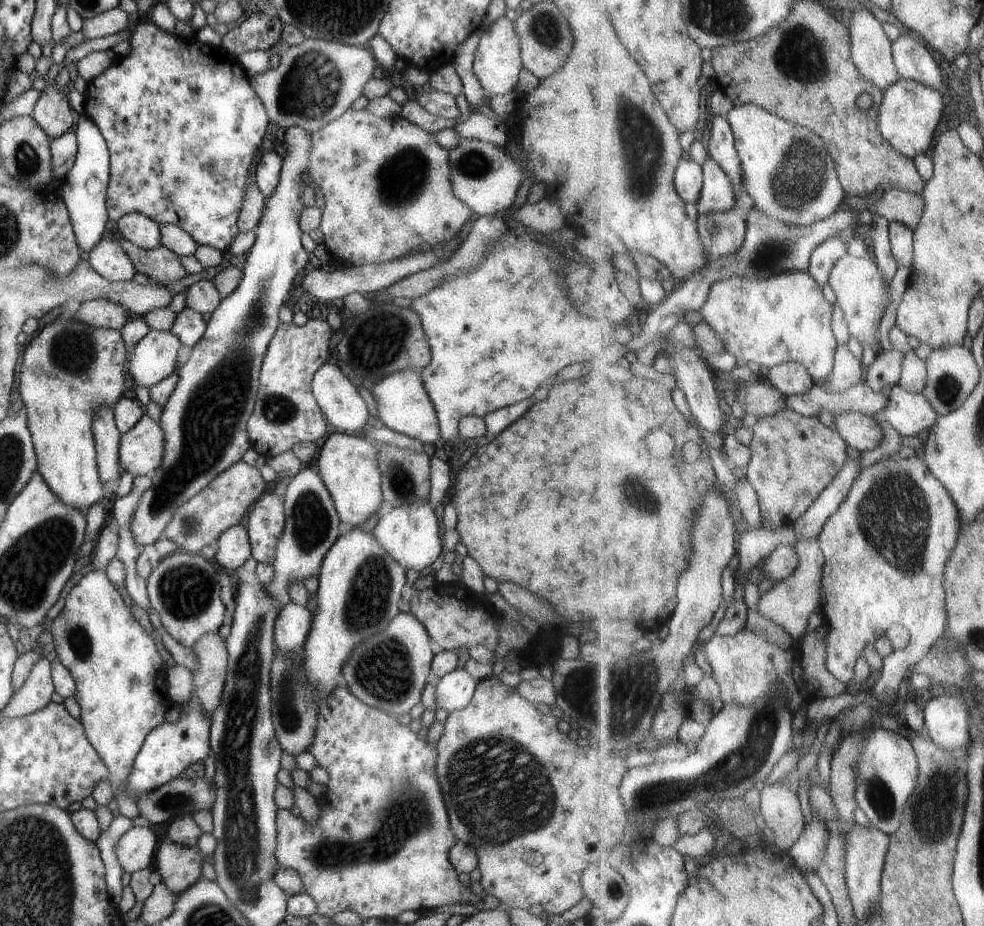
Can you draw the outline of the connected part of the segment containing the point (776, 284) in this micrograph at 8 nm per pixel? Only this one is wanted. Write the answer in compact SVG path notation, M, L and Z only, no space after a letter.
M803 270L781 272L767 280L747 280L741 276L719 280L711 286L707 302L699 310L703 322L717 332L725 344L726 352L735 357L738 363L755 362L770 369L787 362L799 362L807 368L817 385L827 384L827 378L834 372L838 344L831 328L833 312L834 306L824 296L822 286Z

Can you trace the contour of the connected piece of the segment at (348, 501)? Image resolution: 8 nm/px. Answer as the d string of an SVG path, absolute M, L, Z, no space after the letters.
M342 431L331 432L317 453L317 474L329 492L338 521L360 526L372 514L383 507L380 476L377 470L377 447L361 434Z

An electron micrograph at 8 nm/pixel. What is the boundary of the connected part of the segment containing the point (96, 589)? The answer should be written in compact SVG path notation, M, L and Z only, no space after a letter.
M83 570L64 602L59 614L49 622L49 632L58 662L74 680L72 698L81 710L79 722L107 768L107 781L119 812L105 830L100 830L94 843L104 867L107 896L116 906L122 895L120 878L124 871L115 856L115 842L133 826L131 819L137 816L135 802L123 792L123 782L131 772L143 740L155 726L164 722L163 714L171 706L164 688L167 667L157 653L151 634L135 620L103 570Z

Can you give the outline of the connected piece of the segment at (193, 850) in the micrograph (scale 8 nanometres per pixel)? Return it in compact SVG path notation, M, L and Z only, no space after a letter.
M169 842L157 848L152 866L161 876L160 882L173 894L178 894L201 878L203 858L196 847Z

